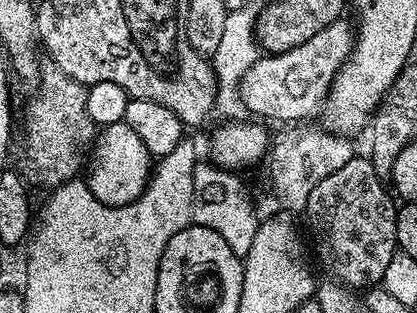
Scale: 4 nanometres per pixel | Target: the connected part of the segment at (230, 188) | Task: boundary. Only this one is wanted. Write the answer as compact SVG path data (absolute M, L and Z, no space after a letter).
M198 163L193 167L193 221L203 228L223 235L227 247L241 249L238 257L244 259L251 251L251 239L259 224L259 216L253 210L253 201L236 172L222 169L212 163Z

